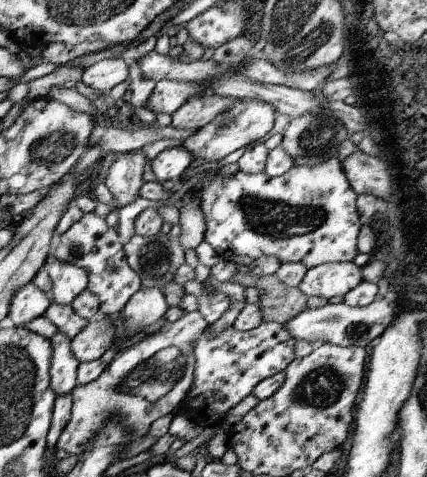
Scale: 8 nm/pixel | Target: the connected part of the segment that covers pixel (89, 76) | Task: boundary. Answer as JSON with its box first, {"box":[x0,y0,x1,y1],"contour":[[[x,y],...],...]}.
{"box":[81,56,129,93],"contour":[[[118,56],[102,59],[84,69],[81,81],[102,93],[110,93],[111,89],[129,77],[129,66]]]}

